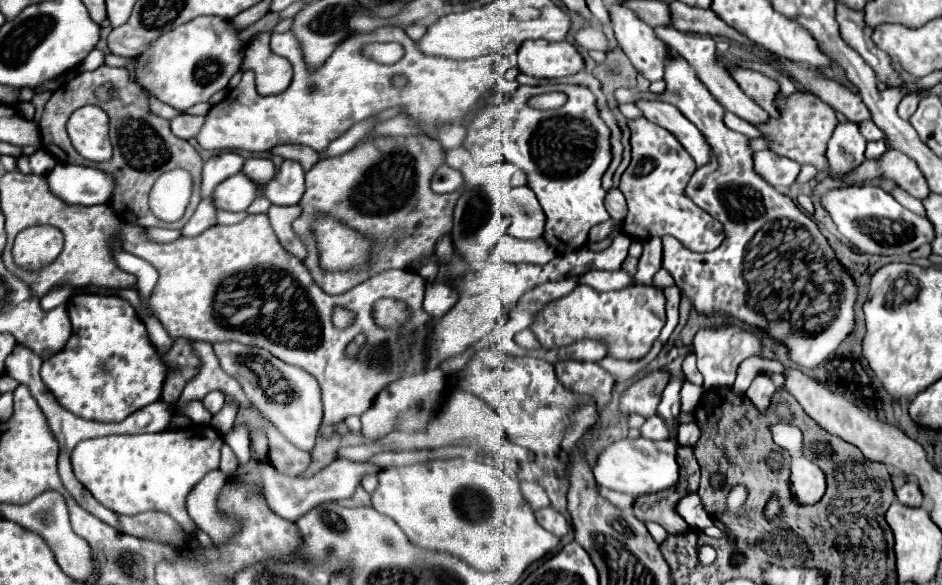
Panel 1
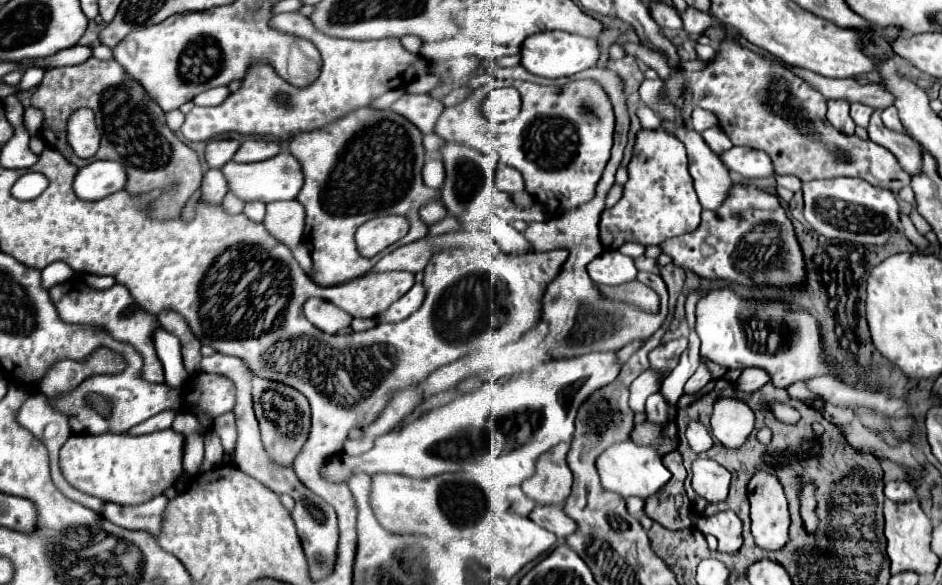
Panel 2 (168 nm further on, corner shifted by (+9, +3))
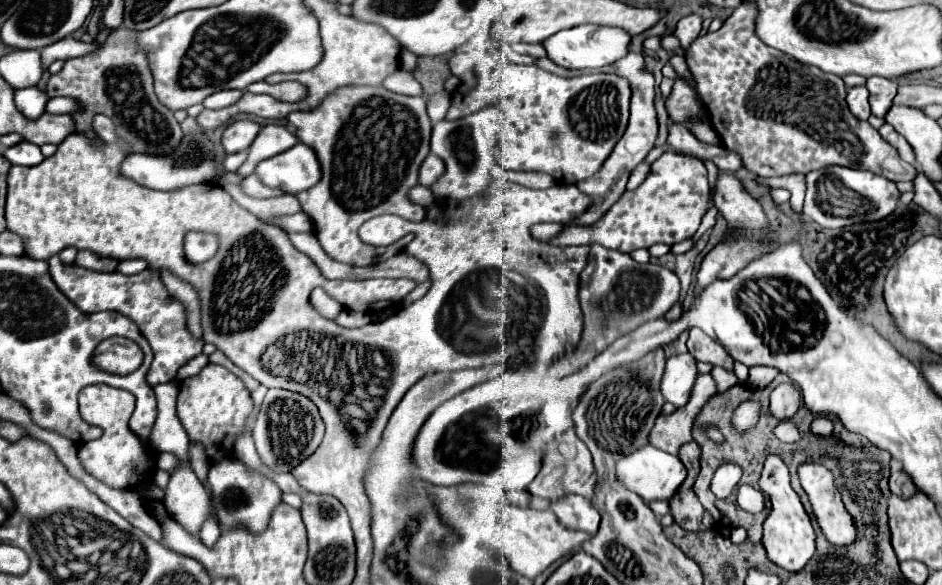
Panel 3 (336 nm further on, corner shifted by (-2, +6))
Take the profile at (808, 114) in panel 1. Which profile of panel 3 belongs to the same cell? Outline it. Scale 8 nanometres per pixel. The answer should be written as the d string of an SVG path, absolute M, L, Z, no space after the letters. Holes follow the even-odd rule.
M740 4L734 14L722 24L718 32L698 36L686 52L688 66L696 78L696 90L710 110L710 124L722 138L728 150L742 156L744 166L758 176L782 176L792 172L808 174L828 166L846 166L854 170L868 170L892 182L914 180L918 168L904 162L896 148L892 148L878 130L868 122L852 118L846 106L846 88L840 76L826 74L820 68L800 64L786 54L766 46L754 32L754 6Z

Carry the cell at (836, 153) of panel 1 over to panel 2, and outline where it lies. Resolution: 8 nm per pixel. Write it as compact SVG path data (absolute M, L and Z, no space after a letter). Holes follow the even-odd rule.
M829 101L827 119L835 129L839 129L843 133L853 133L855 131L855 123L849 115L849 101Z

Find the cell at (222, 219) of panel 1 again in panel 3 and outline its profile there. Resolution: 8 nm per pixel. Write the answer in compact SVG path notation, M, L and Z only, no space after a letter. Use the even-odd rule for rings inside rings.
M252 174L252 176L246 176L246 178L242 180L240 188L244 190L244 194L248 194L248 196L252 196L252 198L272 198L272 196L284 194L282 190L268 190L268 186L262 186L254 174Z

